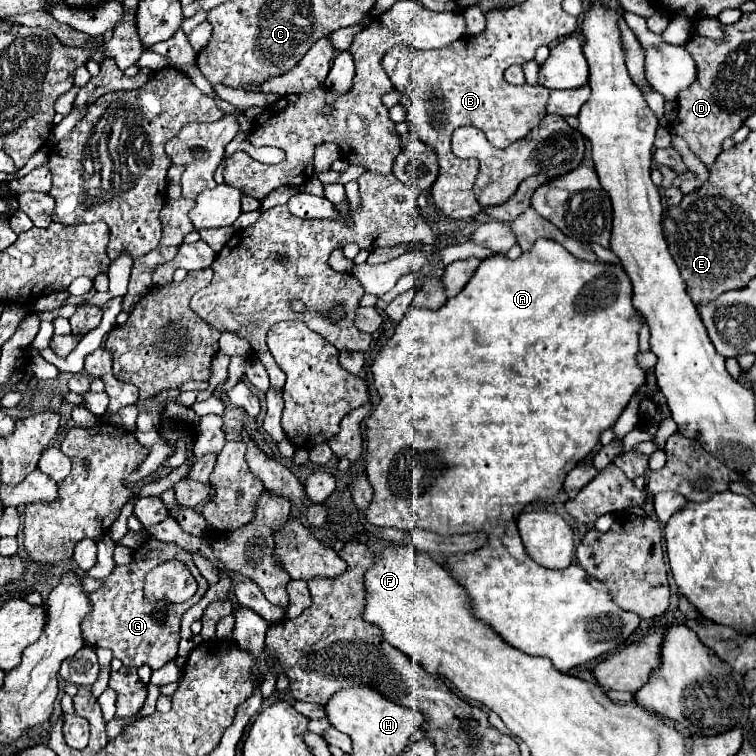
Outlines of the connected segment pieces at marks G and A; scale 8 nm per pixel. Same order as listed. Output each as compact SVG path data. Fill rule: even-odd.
M149 537L135 551L137 553L133 553L131 563L115 567L109 577L101 579L101 587L97 591L89 593L89 601L91 601L93 609L81 623L81 631L83 631L81 635L83 635L85 643L91 647L111 649L113 657L121 659L125 667L149 665L151 669L159 669L177 655L181 617L189 607L193 607L205 595L207 581L195 569L191 553L175 543L163 543L163 541ZM171 559L179 559L189 567L191 575L197 579L197 593L183 605L173 605L173 603L165 603L165 601L157 601L157 603L145 601L143 577L149 573L149 569L153 569L165 561L171 561Z
M541 239L533 245L531 251L523 253L519 259L511 261L505 255L493 255L481 261L471 281L465 285L465 289L457 295L447 299L443 307L437 311L429 311L423 307L409 307L403 321L397 325L393 337L387 341L387 345L377 353L371 365L373 373L373 385L379 393L379 403L373 407L371 415L365 421L365 435L367 435L367 449L365 449L365 473L367 481L373 487L373 499L371 505L365 509L365 519L375 527L393 527L413 531L413 529L425 529L433 531L443 537L473 533L473 531L485 531L487 543L477 549L477 553L461 553L461 555L449 555L459 559L449 559L445 563L445 569L449 575L467 591L467 597L471 599L471 607L475 617L483 621L487 627L491 627L507 645L527 653L527 655L539 655L547 657L555 669L569 671L571 667L577 667L585 661L591 661L607 651L617 649L621 643L629 639L629 635L639 627L641 619L635 613L619 609L605 585L601 581L589 579L579 565L569 565L559 571L545 569L537 565L523 549L521 537L515 527L515 517L523 507L537 499L547 499L549 493L559 493L565 475L581 461L585 459L593 447L599 443L601 431L615 425L621 411L627 407L629 399L635 391L639 391L641 385L645 385L645 375L639 369L635 355L639 351L639 313L631 305L631 281L623 267L607 265L607 263L587 263L577 257L573 257L565 247L561 247L555 241Z

